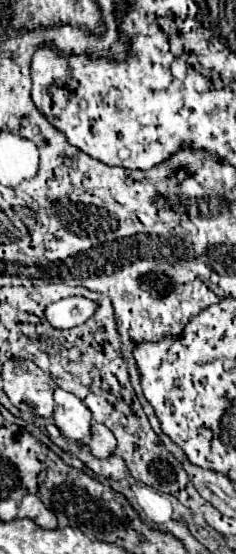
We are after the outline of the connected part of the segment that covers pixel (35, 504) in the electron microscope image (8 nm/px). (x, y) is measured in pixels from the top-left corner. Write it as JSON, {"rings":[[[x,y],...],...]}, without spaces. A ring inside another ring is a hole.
{"rings":[[[26,494],[22,498],[20,508],[18,508],[18,518],[30,518],[40,528],[46,528],[46,530],[54,530],[56,528],[56,516],[40,502],[40,498],[36,498],[32,494]]]}

